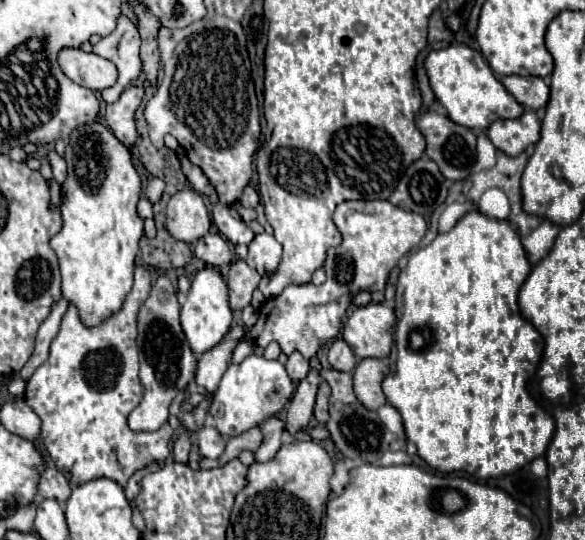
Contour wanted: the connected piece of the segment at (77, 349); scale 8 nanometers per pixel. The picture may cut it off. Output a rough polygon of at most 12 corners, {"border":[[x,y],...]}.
{"border":[[135,268],[123,308],[89,330],[75,306],[27,406],[81,486],[163,464],[173,430],[133,434],[141,402]]}

